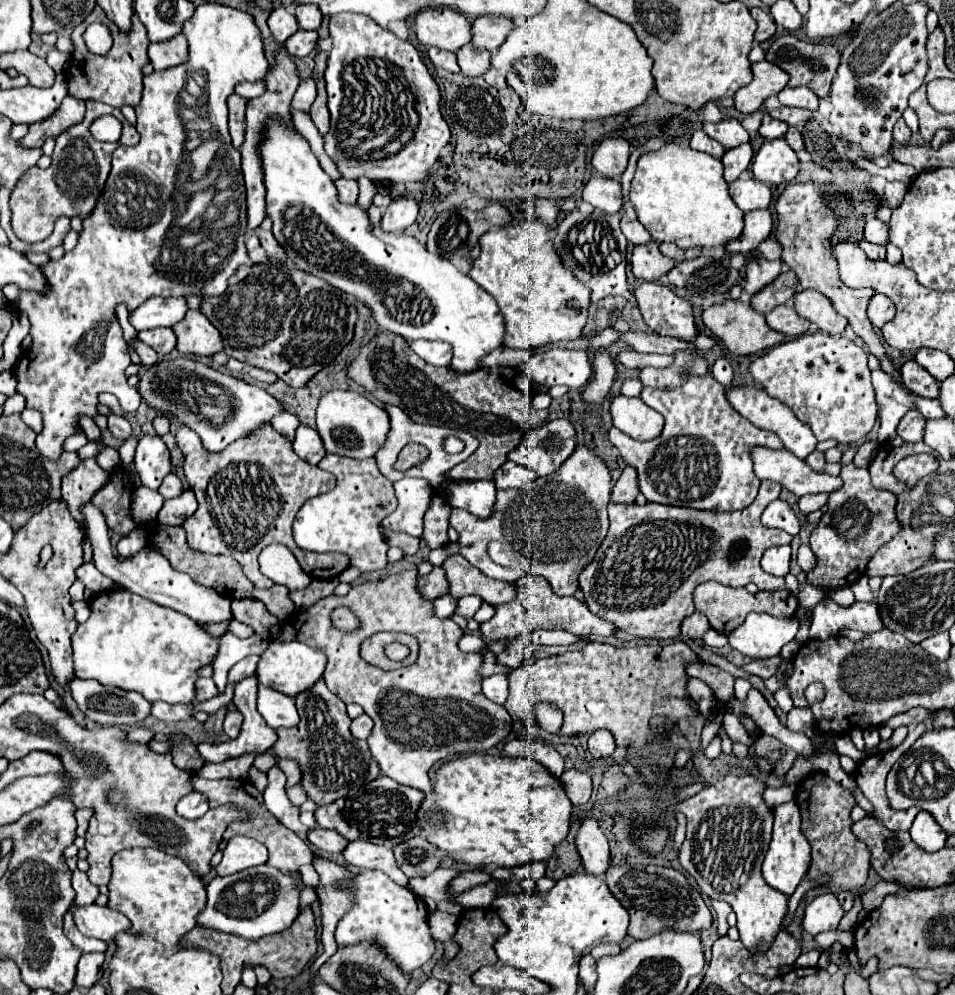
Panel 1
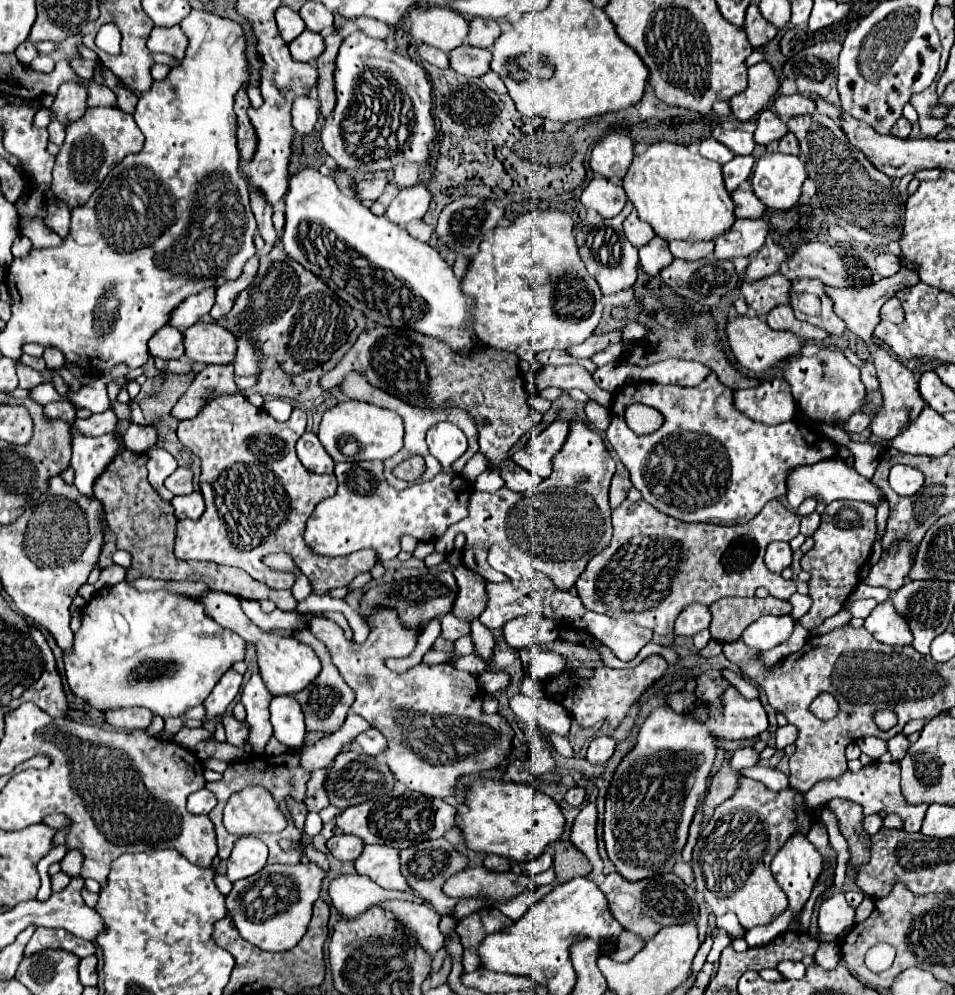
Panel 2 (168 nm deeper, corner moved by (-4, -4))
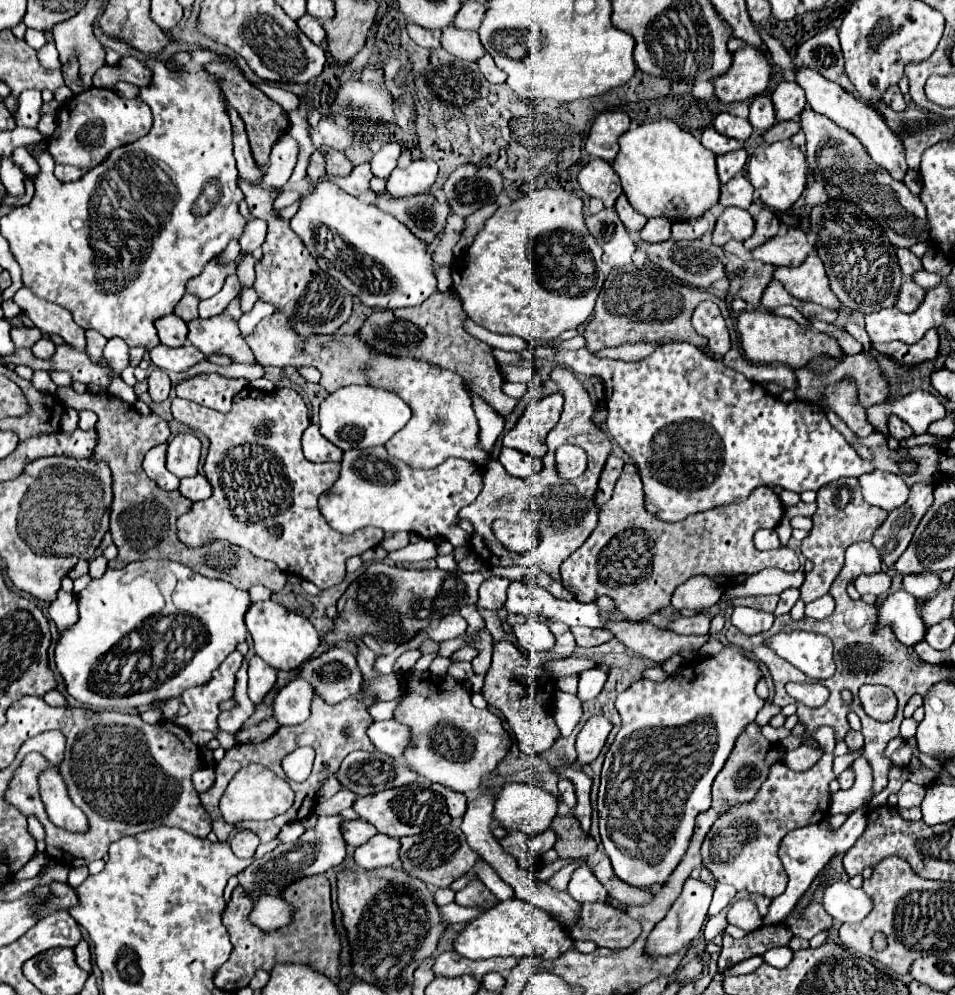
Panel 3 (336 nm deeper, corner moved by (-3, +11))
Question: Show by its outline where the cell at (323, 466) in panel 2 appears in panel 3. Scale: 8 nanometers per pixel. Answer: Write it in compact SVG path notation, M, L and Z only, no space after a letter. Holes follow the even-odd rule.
M309 424L309 428L303 432L303 454L311 462L339 462L341 460L341 450L331 444L327 438L321 436L319 426Z

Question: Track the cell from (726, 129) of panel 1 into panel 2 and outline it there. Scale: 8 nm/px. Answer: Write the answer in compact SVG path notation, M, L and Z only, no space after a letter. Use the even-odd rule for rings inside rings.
M720 125L712 131L712 137L716 141L720 141L722 145L726 145L728 149L732 149L736 155L750 155L754 145L756 145L754 139L752 139L752 133L744 133L744 131L738 131L738 129L724 131Z

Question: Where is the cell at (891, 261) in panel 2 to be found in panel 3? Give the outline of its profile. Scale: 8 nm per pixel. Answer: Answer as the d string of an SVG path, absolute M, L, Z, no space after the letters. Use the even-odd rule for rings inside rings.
M897 248L897 258L899 258L899 266L901 266L903 276L909 276L911 272L921 268L921 260L907 248Z

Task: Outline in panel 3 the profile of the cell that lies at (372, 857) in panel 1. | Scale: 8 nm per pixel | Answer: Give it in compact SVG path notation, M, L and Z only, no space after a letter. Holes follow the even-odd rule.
M375 834L369 842L365 842L355 850L355 862L365 870L385 868L395 864L397 860L399 860L399 840L385 834Z

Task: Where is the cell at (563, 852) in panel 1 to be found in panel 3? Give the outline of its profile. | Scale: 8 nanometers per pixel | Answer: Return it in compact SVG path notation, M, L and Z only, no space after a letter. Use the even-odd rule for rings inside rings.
M573 814L557 816L551 822L551 830L557 834L555 850L557 850L559 858L565 858L565 860L587 858L587 856L593 856L597 850L595 840L581 830L581 826Z

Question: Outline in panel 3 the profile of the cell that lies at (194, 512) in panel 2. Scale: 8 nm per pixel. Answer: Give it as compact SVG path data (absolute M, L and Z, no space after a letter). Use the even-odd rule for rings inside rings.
M197 474L191 478L183 478L179 484L179 492L191 502L197 502L197 500L207 500L211 496L211 486L205 476Z

